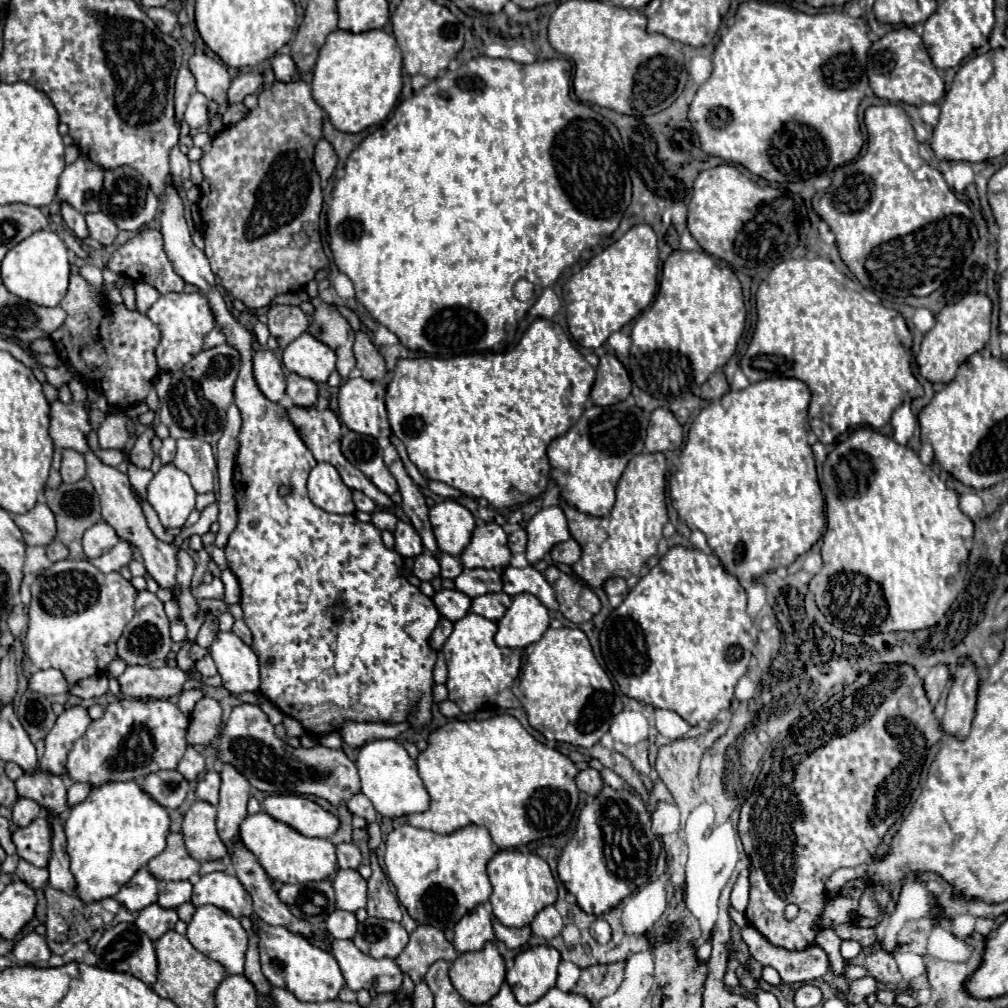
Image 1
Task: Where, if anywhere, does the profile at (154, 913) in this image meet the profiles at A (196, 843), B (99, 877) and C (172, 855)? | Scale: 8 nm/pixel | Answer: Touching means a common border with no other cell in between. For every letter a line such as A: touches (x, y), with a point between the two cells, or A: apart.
A: apart
B: apart
C: apart

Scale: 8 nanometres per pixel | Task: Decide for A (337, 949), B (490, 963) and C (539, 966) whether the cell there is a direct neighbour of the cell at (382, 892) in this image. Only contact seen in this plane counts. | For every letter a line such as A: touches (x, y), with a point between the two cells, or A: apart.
A: apart
B: apart
C: apart

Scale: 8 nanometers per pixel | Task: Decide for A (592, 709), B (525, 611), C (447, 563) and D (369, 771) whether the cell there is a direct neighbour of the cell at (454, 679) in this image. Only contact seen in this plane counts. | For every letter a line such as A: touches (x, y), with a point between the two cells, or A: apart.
A: touches (515, 679)
B: touches (503, 646)
C: apart
D: apart

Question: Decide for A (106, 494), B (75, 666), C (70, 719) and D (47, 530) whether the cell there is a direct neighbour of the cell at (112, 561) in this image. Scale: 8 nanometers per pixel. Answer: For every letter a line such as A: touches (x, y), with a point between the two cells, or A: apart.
A: touches (126, 541)
B: touches (98, 568)
C: apart
D: apart

